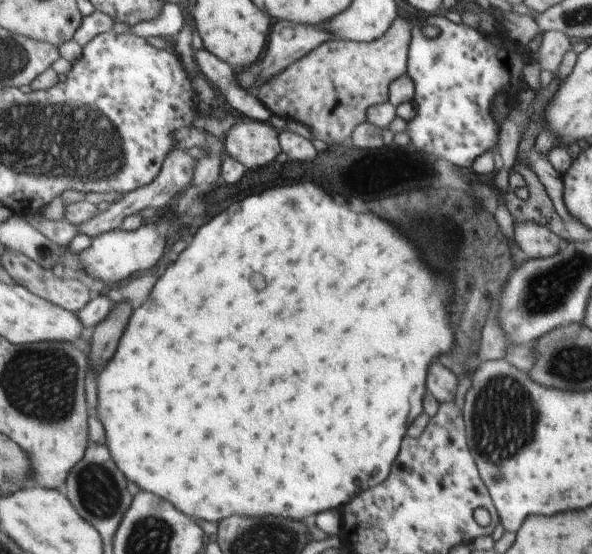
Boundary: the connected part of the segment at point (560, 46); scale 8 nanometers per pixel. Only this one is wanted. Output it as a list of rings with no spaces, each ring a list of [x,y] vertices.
[[[544,31],[540,48],[538,48],[538,61],[541,70],[550,70],[556,73],[562,59],[568,50],[572,49],[574,41],[560,31]]]

